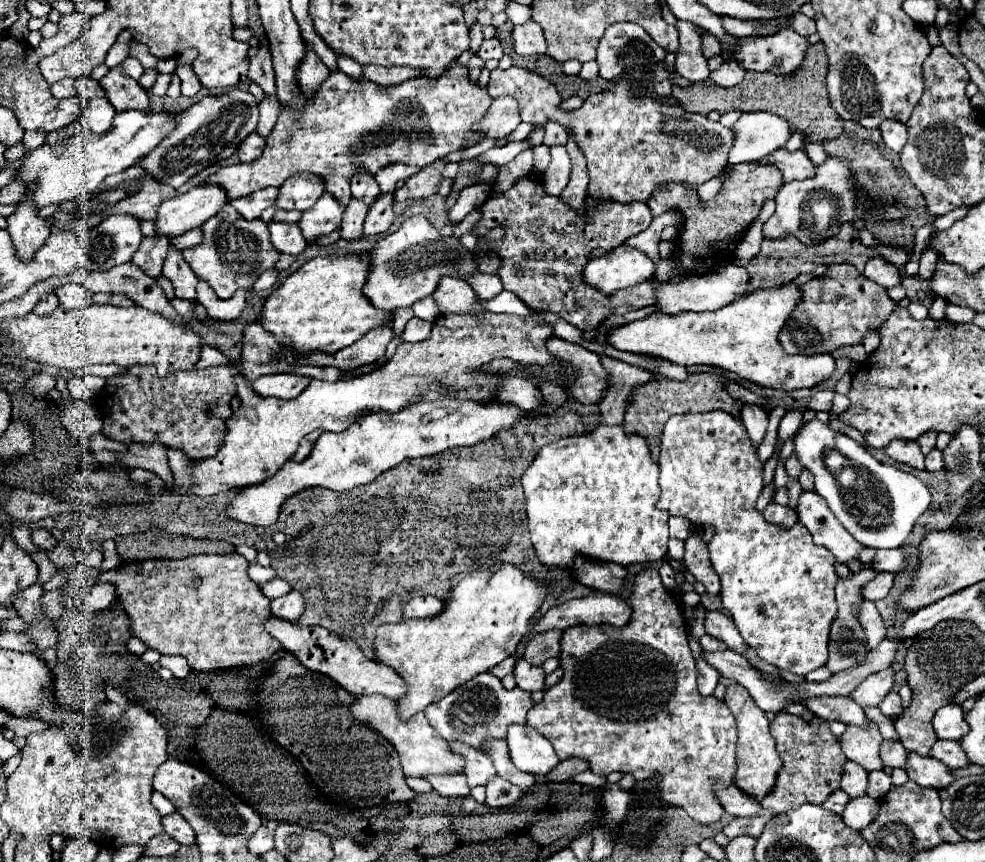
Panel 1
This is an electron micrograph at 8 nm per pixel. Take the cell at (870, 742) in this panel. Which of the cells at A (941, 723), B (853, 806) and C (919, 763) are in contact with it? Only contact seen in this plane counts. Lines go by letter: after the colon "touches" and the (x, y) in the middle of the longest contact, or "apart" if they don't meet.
A: apart
B: apart
C: apart

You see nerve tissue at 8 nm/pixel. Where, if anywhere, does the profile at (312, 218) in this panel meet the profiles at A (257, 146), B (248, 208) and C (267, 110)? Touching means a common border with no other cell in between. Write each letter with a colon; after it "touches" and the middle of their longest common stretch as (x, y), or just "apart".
A: apart
B: apart
C: apart

